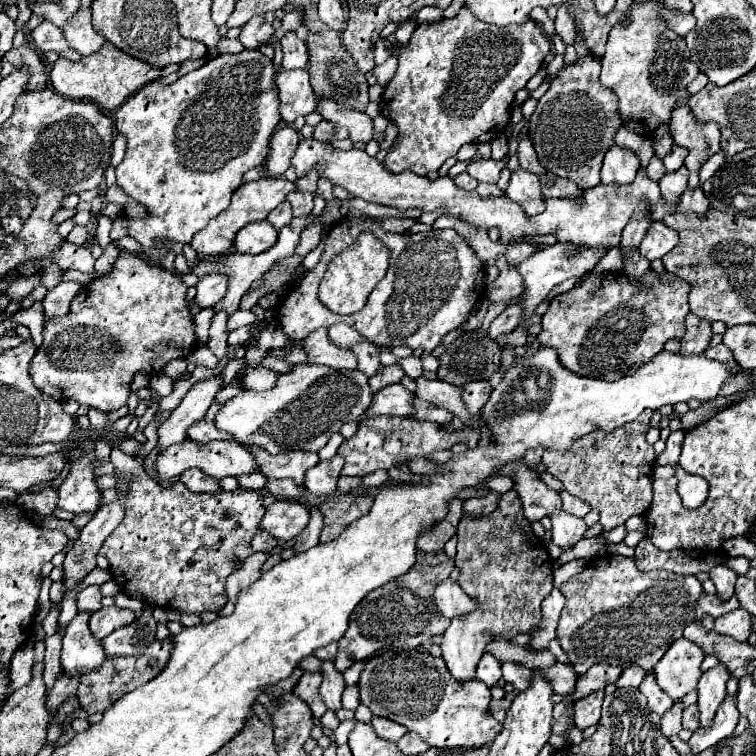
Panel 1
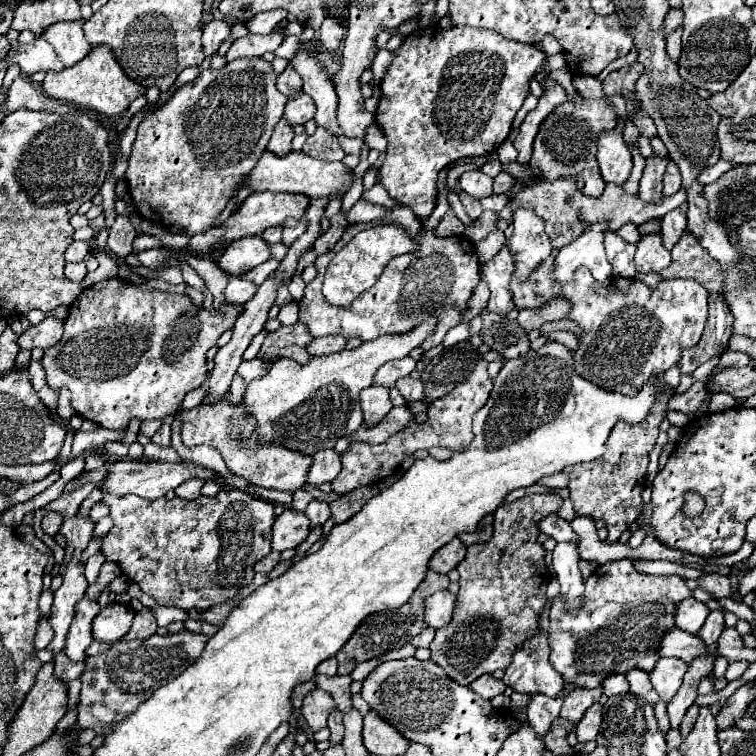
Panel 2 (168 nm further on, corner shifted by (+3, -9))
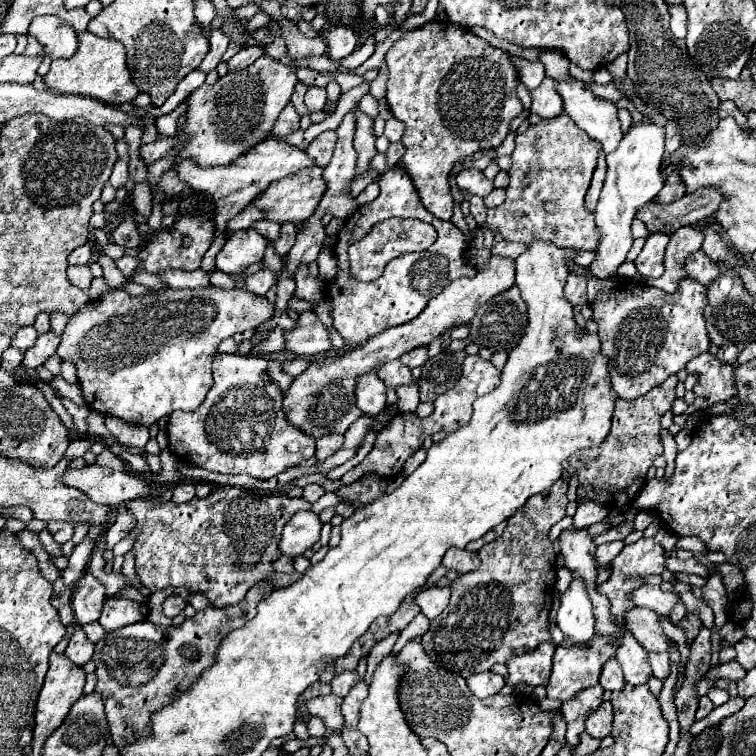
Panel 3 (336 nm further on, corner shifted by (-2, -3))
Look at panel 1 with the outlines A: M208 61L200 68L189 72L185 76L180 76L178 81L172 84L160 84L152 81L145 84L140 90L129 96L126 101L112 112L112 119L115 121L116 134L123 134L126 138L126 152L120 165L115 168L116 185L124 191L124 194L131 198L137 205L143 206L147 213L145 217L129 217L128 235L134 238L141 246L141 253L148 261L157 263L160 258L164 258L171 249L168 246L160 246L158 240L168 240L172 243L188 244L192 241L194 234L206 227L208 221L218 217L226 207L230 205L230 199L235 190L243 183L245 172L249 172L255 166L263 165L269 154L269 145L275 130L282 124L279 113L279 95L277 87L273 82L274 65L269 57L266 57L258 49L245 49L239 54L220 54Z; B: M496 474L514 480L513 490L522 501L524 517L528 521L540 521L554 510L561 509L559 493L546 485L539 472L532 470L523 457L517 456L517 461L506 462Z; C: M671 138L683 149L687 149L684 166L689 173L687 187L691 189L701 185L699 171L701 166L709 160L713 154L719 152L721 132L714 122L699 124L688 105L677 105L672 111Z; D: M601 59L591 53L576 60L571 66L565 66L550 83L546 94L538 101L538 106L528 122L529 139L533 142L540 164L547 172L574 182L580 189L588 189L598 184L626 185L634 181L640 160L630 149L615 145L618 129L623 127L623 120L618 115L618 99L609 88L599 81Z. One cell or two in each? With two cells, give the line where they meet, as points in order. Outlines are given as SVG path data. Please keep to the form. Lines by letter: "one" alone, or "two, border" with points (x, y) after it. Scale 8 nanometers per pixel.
A: one
B: one
C: one
D: two, border (614, 145), (603, 155), (600, 169), (601, 182)

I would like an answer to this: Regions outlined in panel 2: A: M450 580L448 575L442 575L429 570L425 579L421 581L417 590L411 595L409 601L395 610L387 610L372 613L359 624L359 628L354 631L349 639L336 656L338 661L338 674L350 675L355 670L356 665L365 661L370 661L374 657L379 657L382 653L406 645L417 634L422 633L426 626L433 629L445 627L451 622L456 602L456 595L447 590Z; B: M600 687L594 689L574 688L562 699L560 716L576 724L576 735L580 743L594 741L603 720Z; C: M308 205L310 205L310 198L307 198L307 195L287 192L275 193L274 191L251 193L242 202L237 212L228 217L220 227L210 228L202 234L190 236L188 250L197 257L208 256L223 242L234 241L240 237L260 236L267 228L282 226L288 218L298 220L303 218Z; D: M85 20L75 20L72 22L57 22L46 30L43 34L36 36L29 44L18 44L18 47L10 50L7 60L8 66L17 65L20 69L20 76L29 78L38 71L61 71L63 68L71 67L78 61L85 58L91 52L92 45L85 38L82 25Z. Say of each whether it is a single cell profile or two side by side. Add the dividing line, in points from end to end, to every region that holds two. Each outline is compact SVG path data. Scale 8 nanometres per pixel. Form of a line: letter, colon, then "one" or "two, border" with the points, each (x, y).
A: two, border (446, 590), (440, 589), (435, 591), (424, 599), (422, 618), (426, 625)
B: two, border (597, 703), (595, 702), (575, 723)
C: one
D: two, border (37, 36), (44, 38), (52, 46), (54, 53), (64, 67)

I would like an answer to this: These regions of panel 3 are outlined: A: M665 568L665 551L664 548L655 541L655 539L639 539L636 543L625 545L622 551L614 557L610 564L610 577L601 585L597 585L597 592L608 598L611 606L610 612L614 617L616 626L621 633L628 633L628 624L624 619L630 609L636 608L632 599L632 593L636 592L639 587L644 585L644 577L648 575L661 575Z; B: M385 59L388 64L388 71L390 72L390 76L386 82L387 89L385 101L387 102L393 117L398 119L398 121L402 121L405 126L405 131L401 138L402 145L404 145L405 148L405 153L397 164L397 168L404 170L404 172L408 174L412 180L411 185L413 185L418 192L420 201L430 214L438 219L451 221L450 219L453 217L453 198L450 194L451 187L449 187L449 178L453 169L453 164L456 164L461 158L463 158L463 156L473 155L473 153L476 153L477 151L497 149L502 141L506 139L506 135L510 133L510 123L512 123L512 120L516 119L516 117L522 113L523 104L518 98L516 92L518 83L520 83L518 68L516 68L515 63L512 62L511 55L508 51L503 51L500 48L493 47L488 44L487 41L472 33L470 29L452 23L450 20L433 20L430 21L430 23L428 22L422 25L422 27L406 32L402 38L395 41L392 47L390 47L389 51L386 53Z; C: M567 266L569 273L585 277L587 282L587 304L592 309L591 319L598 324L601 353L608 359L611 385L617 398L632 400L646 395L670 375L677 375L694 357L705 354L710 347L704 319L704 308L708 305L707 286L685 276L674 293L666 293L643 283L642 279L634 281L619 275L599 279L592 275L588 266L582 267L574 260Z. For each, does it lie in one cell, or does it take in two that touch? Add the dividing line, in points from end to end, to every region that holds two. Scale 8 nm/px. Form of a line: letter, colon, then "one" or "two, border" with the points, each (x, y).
A: one
B: one
C: one

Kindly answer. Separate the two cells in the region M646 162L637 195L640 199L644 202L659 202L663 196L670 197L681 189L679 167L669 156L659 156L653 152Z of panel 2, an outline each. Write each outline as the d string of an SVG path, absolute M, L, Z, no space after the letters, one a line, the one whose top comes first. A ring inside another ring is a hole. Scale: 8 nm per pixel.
M654 152L646 158L647 165L643 169L637 195L644 202L659 202L663 199L663 178L669 160L669 156L659 156Z
M669 160L664 173L662 194L665 197L670 197L671 195L675 195L681 187L682 177L679 167L673 161Z

